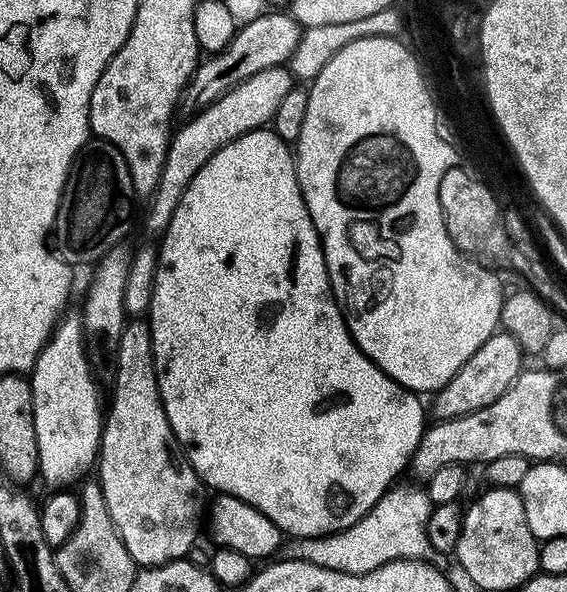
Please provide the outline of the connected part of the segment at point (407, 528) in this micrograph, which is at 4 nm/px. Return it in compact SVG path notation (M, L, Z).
M395 484L383 498L366 513L359 522L337 534L320 538L296 538L287 541L284 550L291 559L311 562L320 568L328 568L345 574L367 574L389 562L401 558L417 558L419 562L438 564L443 554L436 552L428 540L428 520L432 503L425 489L418 486Z

